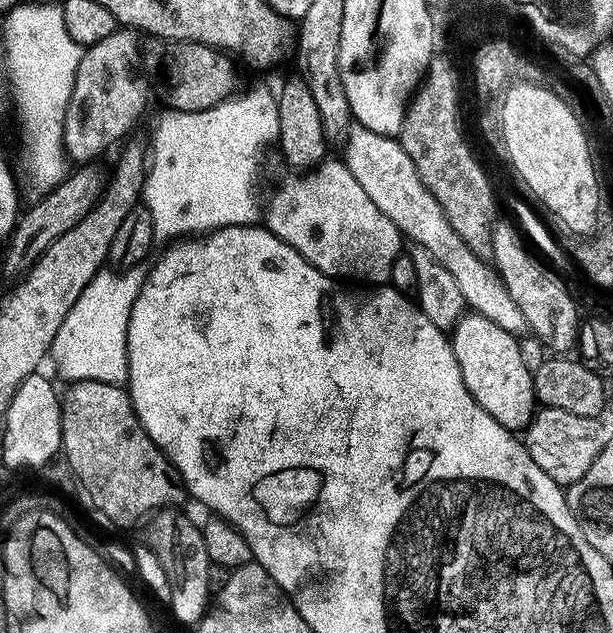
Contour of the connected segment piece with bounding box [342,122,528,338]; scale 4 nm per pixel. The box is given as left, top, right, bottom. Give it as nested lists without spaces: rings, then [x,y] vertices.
[[[352,122],[348,125],[348,134],[342,141],[342,147],[344,147],[344,153],[342,153],[344,165],[350,170],[350,174],[354,174],[358,186],[362,186],[362,190],[366,190],[370,202],[374,202],[374,206],[378,206],[378,210],[382,210],[382,214],[386,214],[386,218],[390,218],[390,222],[394,222],[401,237],[408,239],[409,236],[409,241],[412,244],[430,250],[430,254],[434,254],[434,258],[438,258],[438,262],[442,262],[442,266],[446,266],[446,270],[450,270],[454,282],[458,282],[458,290],[462,290],[465,305],[475,315],[490,318],[490,322],[494,322],[494,326],[502,326],[502,330],[506,330],[511,336],[523,337],[528,332],[528,323],[522,315],[522,310],[514,302],[514,298],[510,298],[510,290],[506,290],[506,286],[501,282],[499,272],[485,263],[480,256],[474,254],[466,246],[466,242],[462,242],[462,238],[458,238],[458,232],[450,226],[446,214],[438,206],[434,196],[426,190],[422,178],[418,178],[418,170],[414,170],[414,162],[410,162],[410,154],[406,154],[406,150],[402,150],[399,139],[374,134],[374,130],[366,130],[361,124]]]

